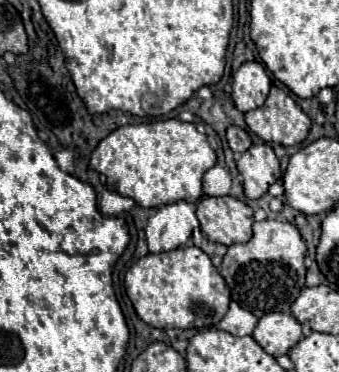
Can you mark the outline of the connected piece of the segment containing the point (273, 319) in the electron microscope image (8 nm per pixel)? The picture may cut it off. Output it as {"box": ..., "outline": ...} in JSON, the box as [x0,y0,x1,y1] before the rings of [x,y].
{"box":[253,312,301,356],"outline":[[[271,312],[259,320],[253,338],[271,356],[281,356],[301,340],[301,324],[291,314]]]}

